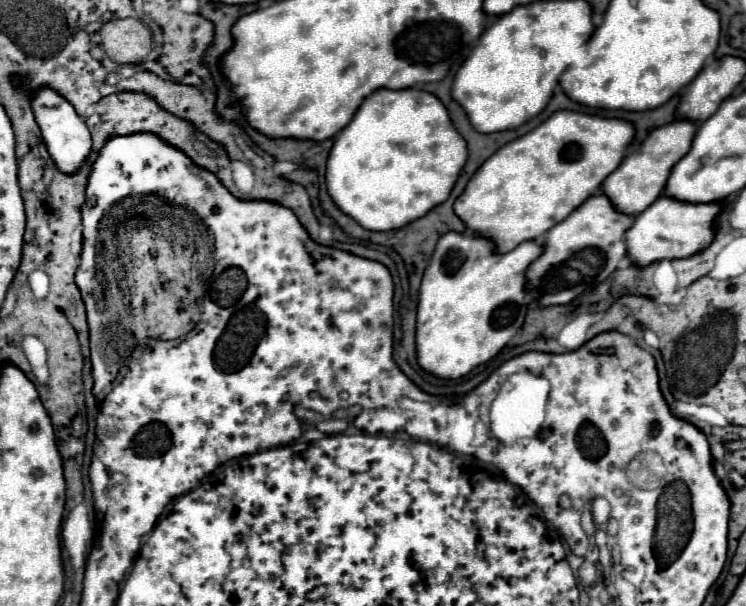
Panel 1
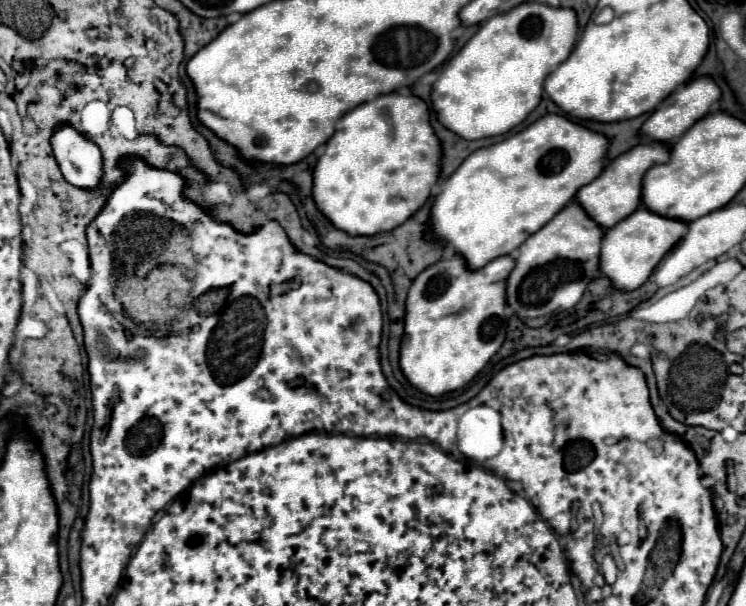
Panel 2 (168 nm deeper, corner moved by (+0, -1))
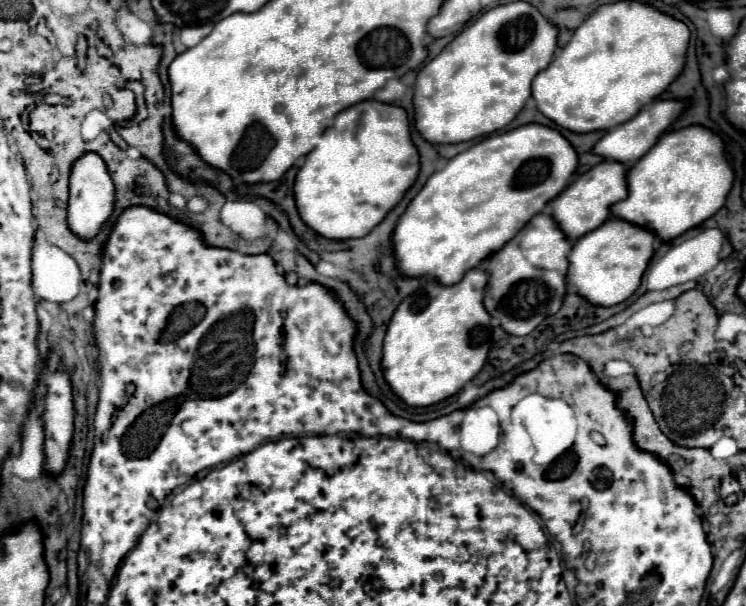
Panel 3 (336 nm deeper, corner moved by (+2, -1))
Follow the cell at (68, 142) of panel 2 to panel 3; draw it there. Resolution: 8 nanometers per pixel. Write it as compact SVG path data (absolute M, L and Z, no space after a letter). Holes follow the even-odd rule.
M86 153L72 165L72 173L70 173L68 229L76 237L90 241L102 231L102 227L108 221L108 217L112 215L112 211L114 211L114 183L106 171L106 165L104 165L102 157L98 157L96 153Z

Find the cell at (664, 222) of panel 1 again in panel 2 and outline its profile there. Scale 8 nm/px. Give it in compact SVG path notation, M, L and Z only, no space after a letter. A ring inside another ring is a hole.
M638 207L630 217L606 231L600 249L600 271L610 277L612 285L618 289L638 289L650 277L660 259L682 239L682 235L686 235L686 227L688 223L682 219L666 219L646 211L646 207Z

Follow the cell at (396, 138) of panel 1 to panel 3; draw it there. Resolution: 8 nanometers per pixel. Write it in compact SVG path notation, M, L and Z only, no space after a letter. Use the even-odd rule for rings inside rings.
M364 101L336 115L294 179L300 219L326 239L364 237L412 187L420 171L402 107Z

